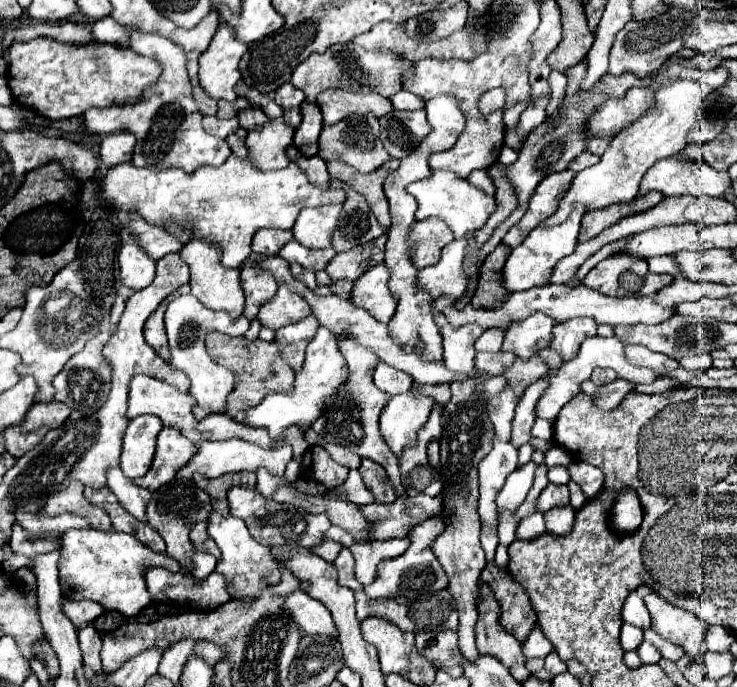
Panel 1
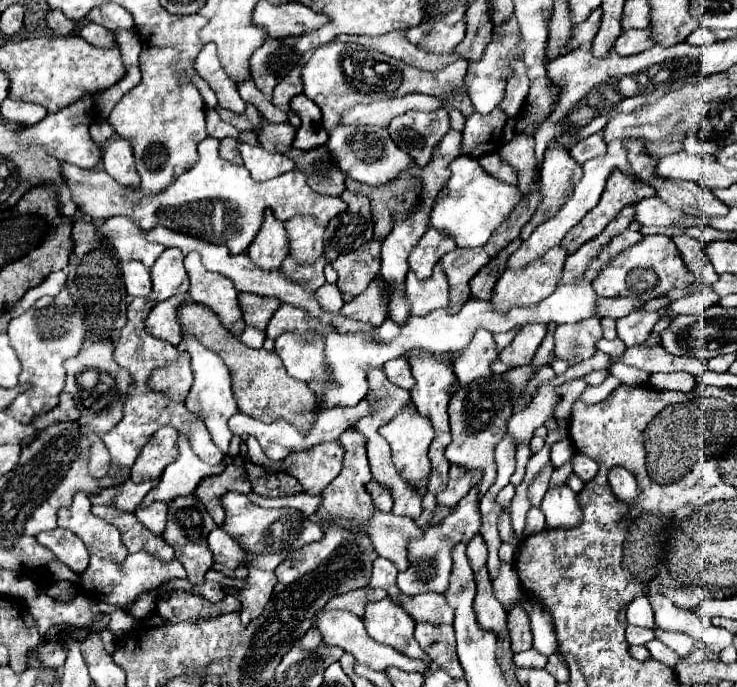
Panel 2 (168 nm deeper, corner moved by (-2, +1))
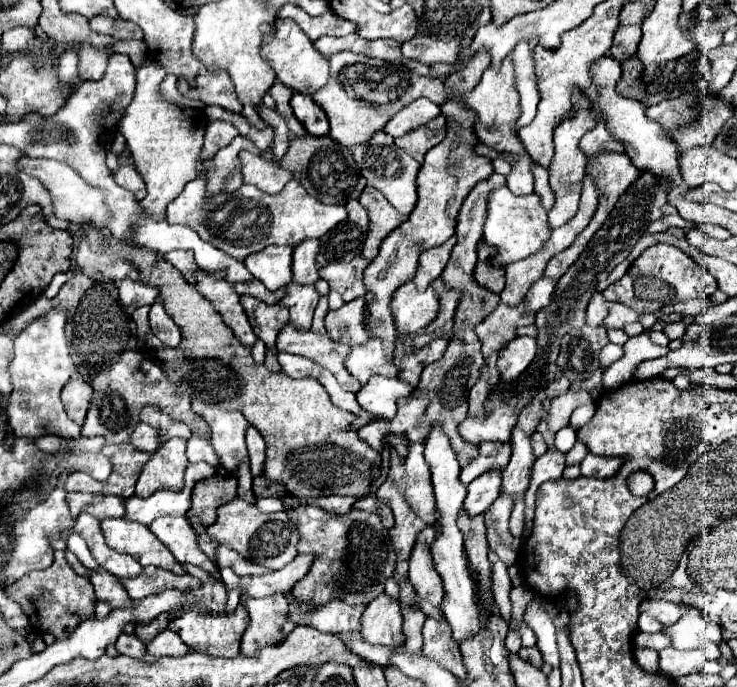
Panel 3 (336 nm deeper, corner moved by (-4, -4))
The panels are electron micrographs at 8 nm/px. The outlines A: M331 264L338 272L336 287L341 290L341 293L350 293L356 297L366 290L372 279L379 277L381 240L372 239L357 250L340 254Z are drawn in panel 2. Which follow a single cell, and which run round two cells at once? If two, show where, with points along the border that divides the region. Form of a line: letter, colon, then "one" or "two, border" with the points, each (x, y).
A: one

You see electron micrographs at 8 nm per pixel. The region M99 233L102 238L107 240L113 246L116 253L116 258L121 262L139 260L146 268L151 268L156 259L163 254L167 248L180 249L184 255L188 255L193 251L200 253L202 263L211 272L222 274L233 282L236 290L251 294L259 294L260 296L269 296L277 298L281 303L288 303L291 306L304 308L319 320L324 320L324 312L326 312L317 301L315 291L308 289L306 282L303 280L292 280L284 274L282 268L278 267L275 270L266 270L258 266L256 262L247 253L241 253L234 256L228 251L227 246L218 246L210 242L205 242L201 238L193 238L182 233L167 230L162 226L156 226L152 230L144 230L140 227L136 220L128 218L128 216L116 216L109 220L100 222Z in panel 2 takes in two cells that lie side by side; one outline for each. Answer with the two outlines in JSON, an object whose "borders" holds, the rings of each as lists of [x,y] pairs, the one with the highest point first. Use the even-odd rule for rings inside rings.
{"borders":[[[[116,216],[100,222],[99,233],[111,243],[119,261],[139,260],[148,269],[167,249],[164,245],[150,242],[147,230],[128,216]]],[[[156,226],[152,230],[147,231],[147,237],[150,242],[156,242],[167,248],[180,249],[184,255],[188,255],[193,251],[200,253],[204,266],[208,270],[211,270],[211,272],[216,272],[229,278],[239,293],[247,292],[277,298],[281,303],[286,302],[291,306],[304,308],[304,310],[310,312],[310,314],[319,320],[324,320],[324,312],[326,311],[320,307],[315,296],[315,291],[308,289],[306,282],[303,282],[303,280],[292,280],[292,278],[286,276],[280,267],[275,270],[266,270],[258,266],[256,262],[253,262],[247,253],[234,256],[228,251],[227,246],[218,246],[210,242],[205,242],[201,238],[193,238],[193,236],[167,230],[167,228],[163,228],[162,226]]]]}

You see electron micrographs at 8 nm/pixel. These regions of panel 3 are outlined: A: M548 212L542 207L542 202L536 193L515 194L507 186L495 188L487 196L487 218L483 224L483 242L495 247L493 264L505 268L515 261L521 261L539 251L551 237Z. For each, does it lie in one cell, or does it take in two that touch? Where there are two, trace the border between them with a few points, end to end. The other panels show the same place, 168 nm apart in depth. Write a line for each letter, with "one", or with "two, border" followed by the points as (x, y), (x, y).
A: one

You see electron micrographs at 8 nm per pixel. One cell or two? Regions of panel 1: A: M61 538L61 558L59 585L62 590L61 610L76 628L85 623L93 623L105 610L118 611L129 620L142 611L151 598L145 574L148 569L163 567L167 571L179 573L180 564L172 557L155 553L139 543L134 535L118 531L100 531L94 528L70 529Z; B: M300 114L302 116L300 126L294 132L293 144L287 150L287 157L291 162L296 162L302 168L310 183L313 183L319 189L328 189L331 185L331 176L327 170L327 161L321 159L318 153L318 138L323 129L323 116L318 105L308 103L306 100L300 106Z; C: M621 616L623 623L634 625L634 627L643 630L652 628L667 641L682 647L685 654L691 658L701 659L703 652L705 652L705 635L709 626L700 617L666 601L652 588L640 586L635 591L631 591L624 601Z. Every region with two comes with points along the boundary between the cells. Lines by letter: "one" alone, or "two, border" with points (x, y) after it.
A: two, border (63, 596), (73, 599), (87, 598), (95, 600), (105, 609)
B: two, border (293, 143), (305, 156), (316, 155)
C: two, border (652, 590), (643, 598), (650, 615), (651, 627)

